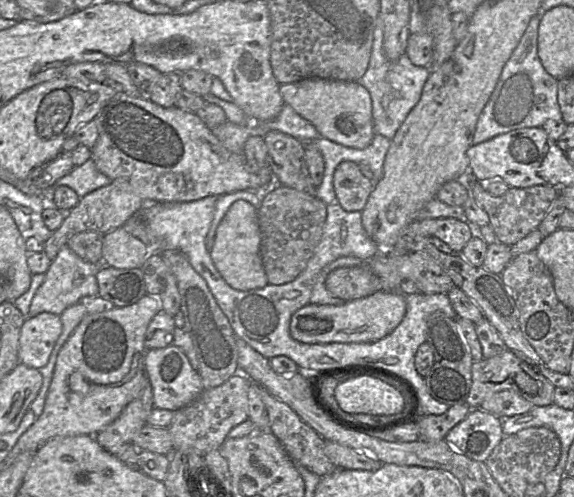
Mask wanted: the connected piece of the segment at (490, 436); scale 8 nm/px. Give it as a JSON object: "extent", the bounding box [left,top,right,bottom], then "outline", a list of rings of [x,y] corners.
{"extent":[445,409,504,462],"outline":[[[472,409],[445,436],[445,440],[467,457],[485,462],[494,447],[504,438],[503,419],[482,410]]]}

